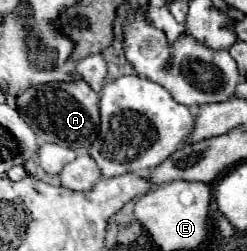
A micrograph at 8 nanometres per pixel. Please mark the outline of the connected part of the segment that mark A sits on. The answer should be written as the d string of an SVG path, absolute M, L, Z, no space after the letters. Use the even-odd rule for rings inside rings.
M80 78L70 82L48 82L32 86L18 96L16 108L20 116L24 116L26 124L44 142L54 142L72 150L88 150L88 146L98 136L98 94Z

